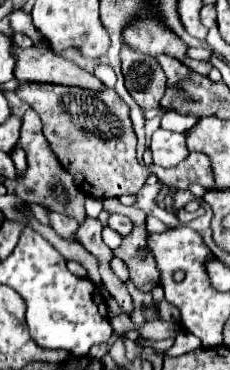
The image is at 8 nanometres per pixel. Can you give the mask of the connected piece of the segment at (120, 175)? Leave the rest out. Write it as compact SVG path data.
M24 82L16 90L16 96L38 112L52 152L60 160L62 168L74 176L78 190L88 196L106 200L118 198L122 194L136 194L146 184L151 173L157 174L164 184L176 186L178 190L188 190L190 184L199 184L206 190L214 188L210 158L202 152L190 152L188 160L178 168L166 169L155 164L140 166L136 160L136 134L128 114L130 108L114 90L94 92L84 88Z

